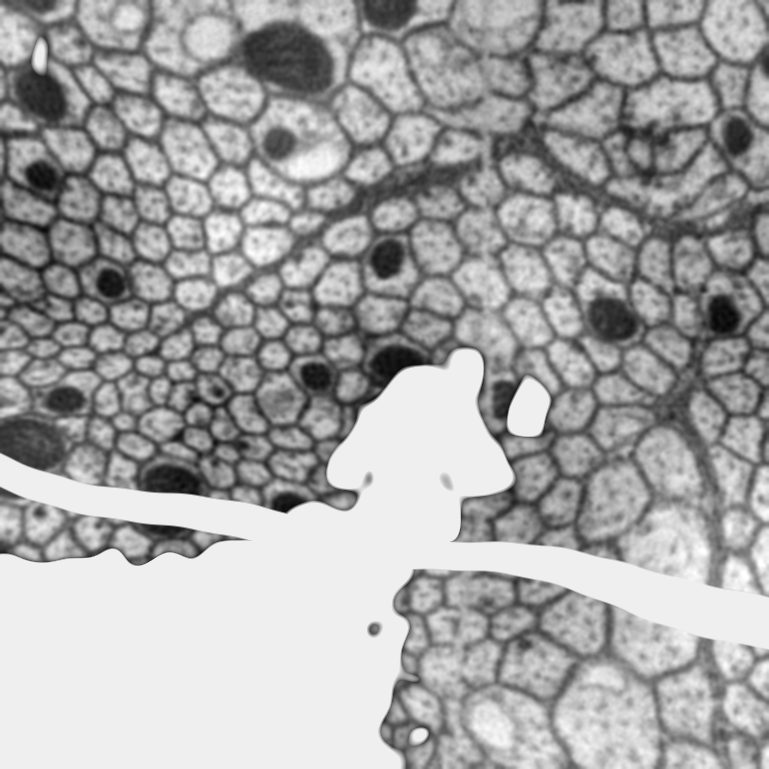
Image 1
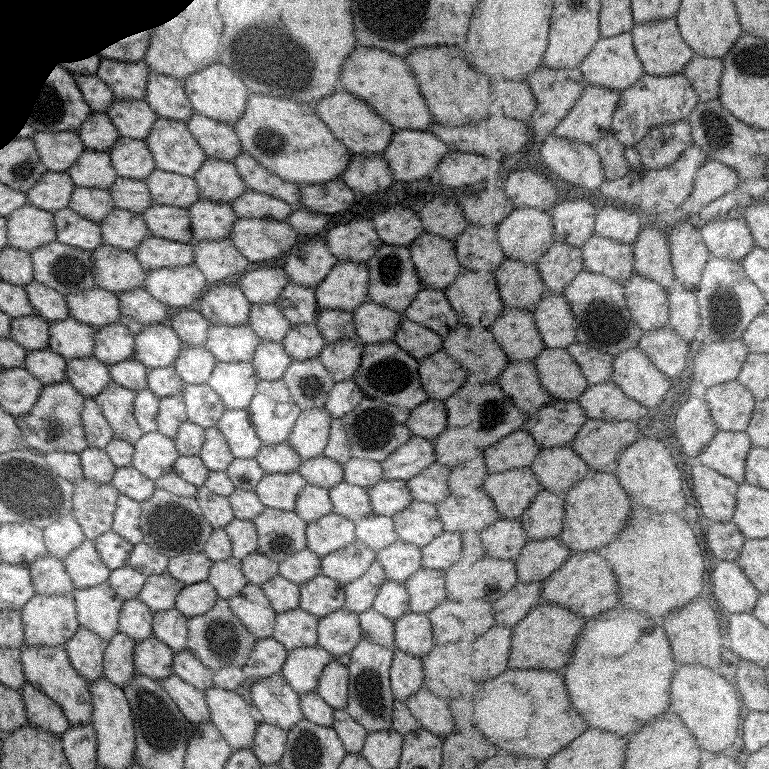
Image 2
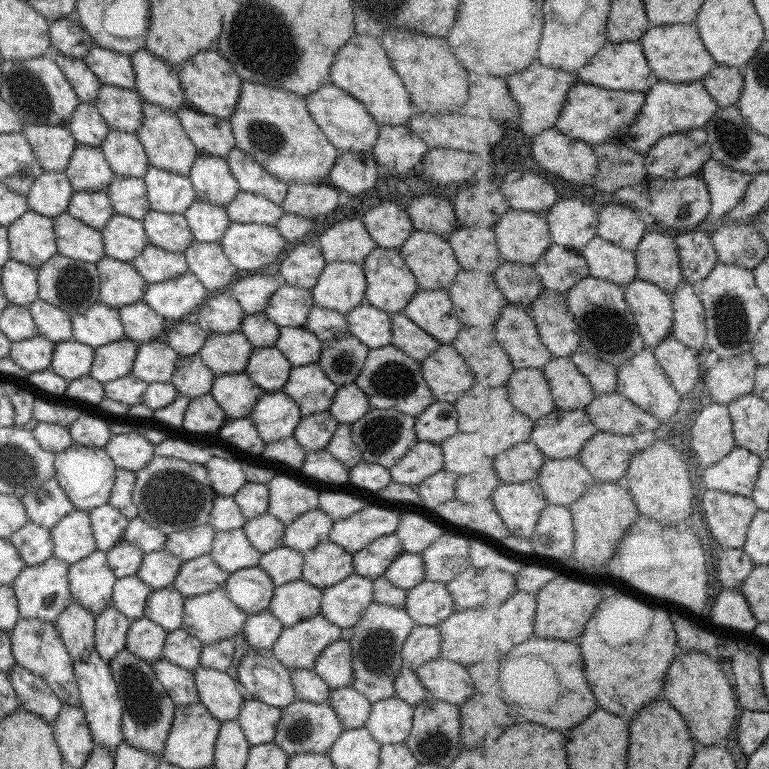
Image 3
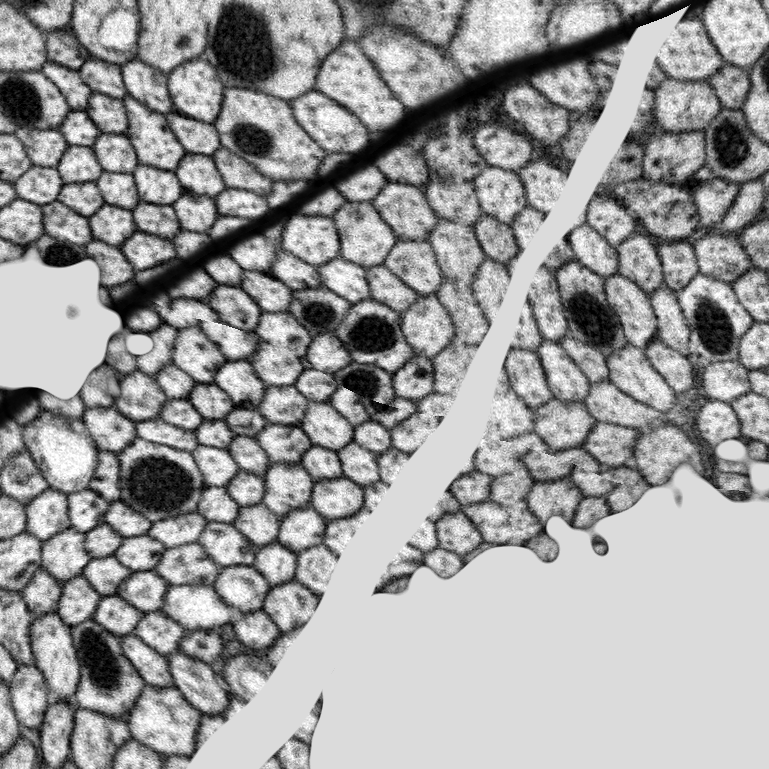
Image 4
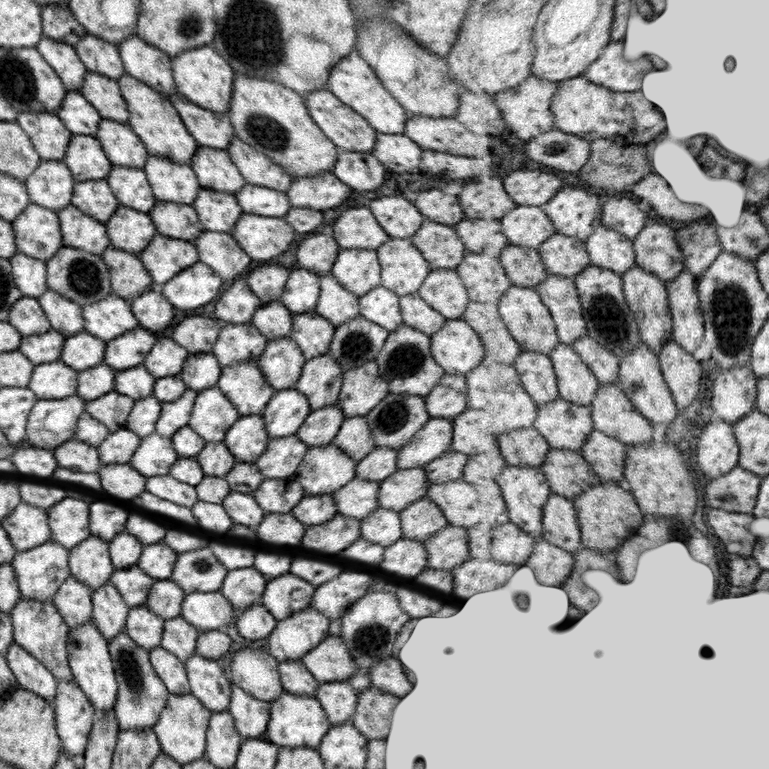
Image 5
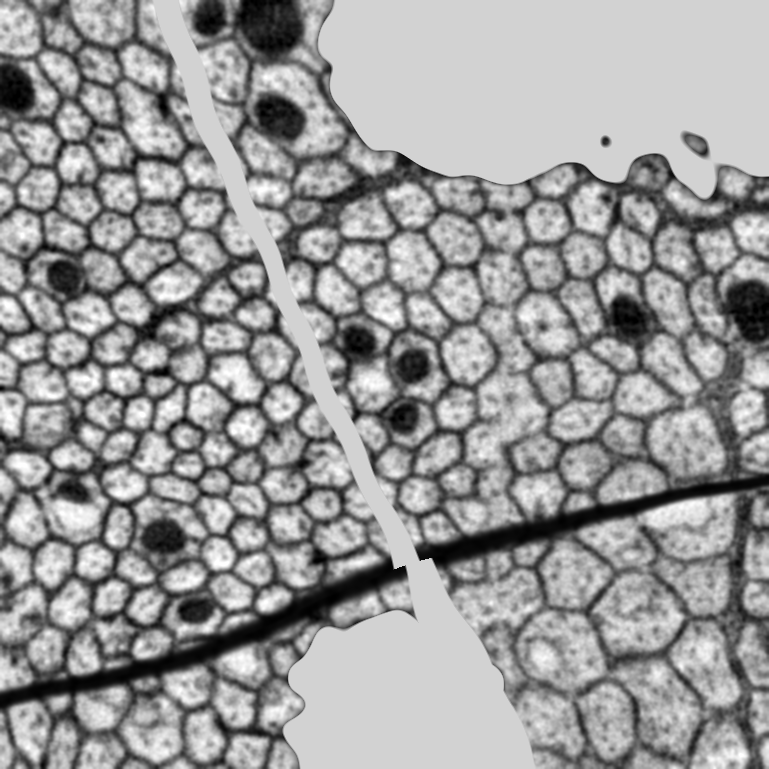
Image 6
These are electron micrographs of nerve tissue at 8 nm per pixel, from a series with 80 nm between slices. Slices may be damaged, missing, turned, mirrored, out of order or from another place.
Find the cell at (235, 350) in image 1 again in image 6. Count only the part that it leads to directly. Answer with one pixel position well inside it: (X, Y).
(217, 336)

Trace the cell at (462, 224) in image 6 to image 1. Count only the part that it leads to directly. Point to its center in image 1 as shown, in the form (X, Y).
(433, 243)

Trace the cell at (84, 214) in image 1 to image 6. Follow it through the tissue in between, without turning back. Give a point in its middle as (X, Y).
(38, 190)

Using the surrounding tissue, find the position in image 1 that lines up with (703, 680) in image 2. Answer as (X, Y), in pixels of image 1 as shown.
(690, 745)

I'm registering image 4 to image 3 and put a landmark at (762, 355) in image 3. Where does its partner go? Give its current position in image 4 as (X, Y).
(752, 364)

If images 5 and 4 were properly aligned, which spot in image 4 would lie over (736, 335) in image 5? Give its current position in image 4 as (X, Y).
(719, 336)

